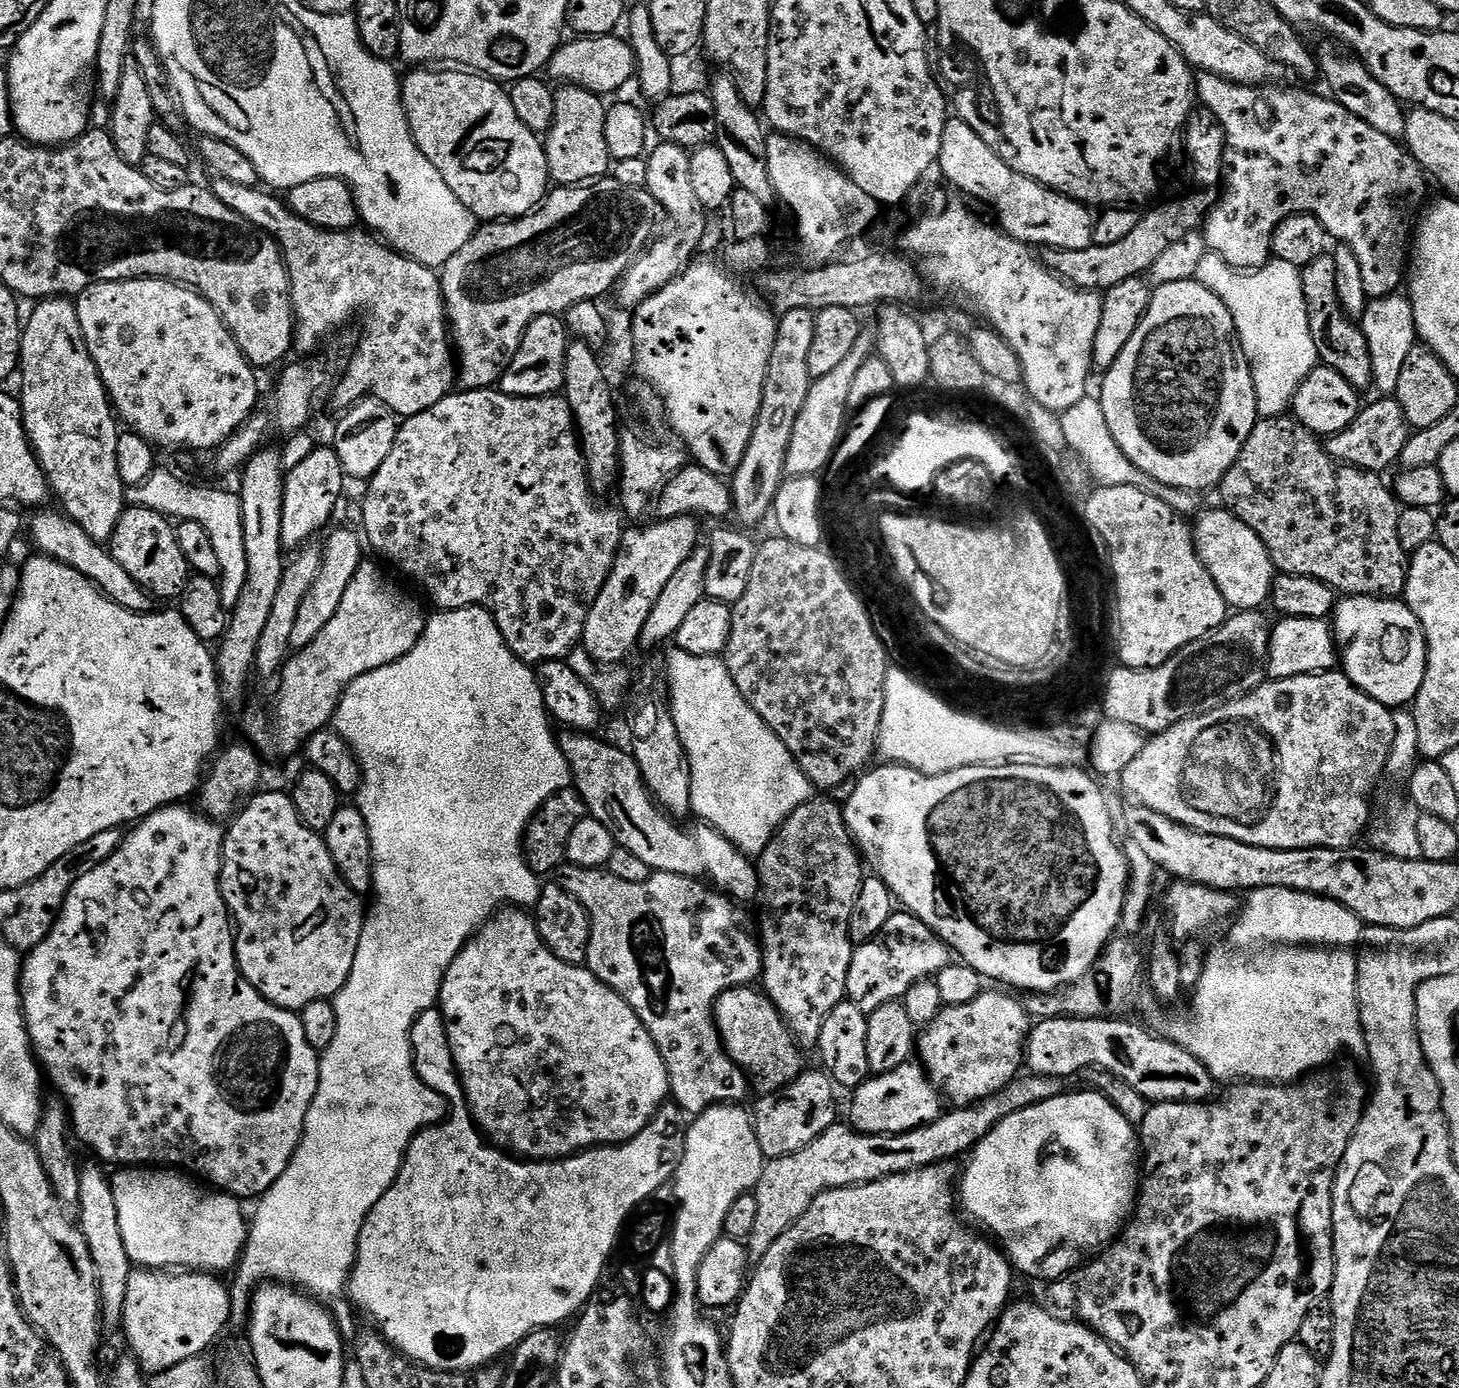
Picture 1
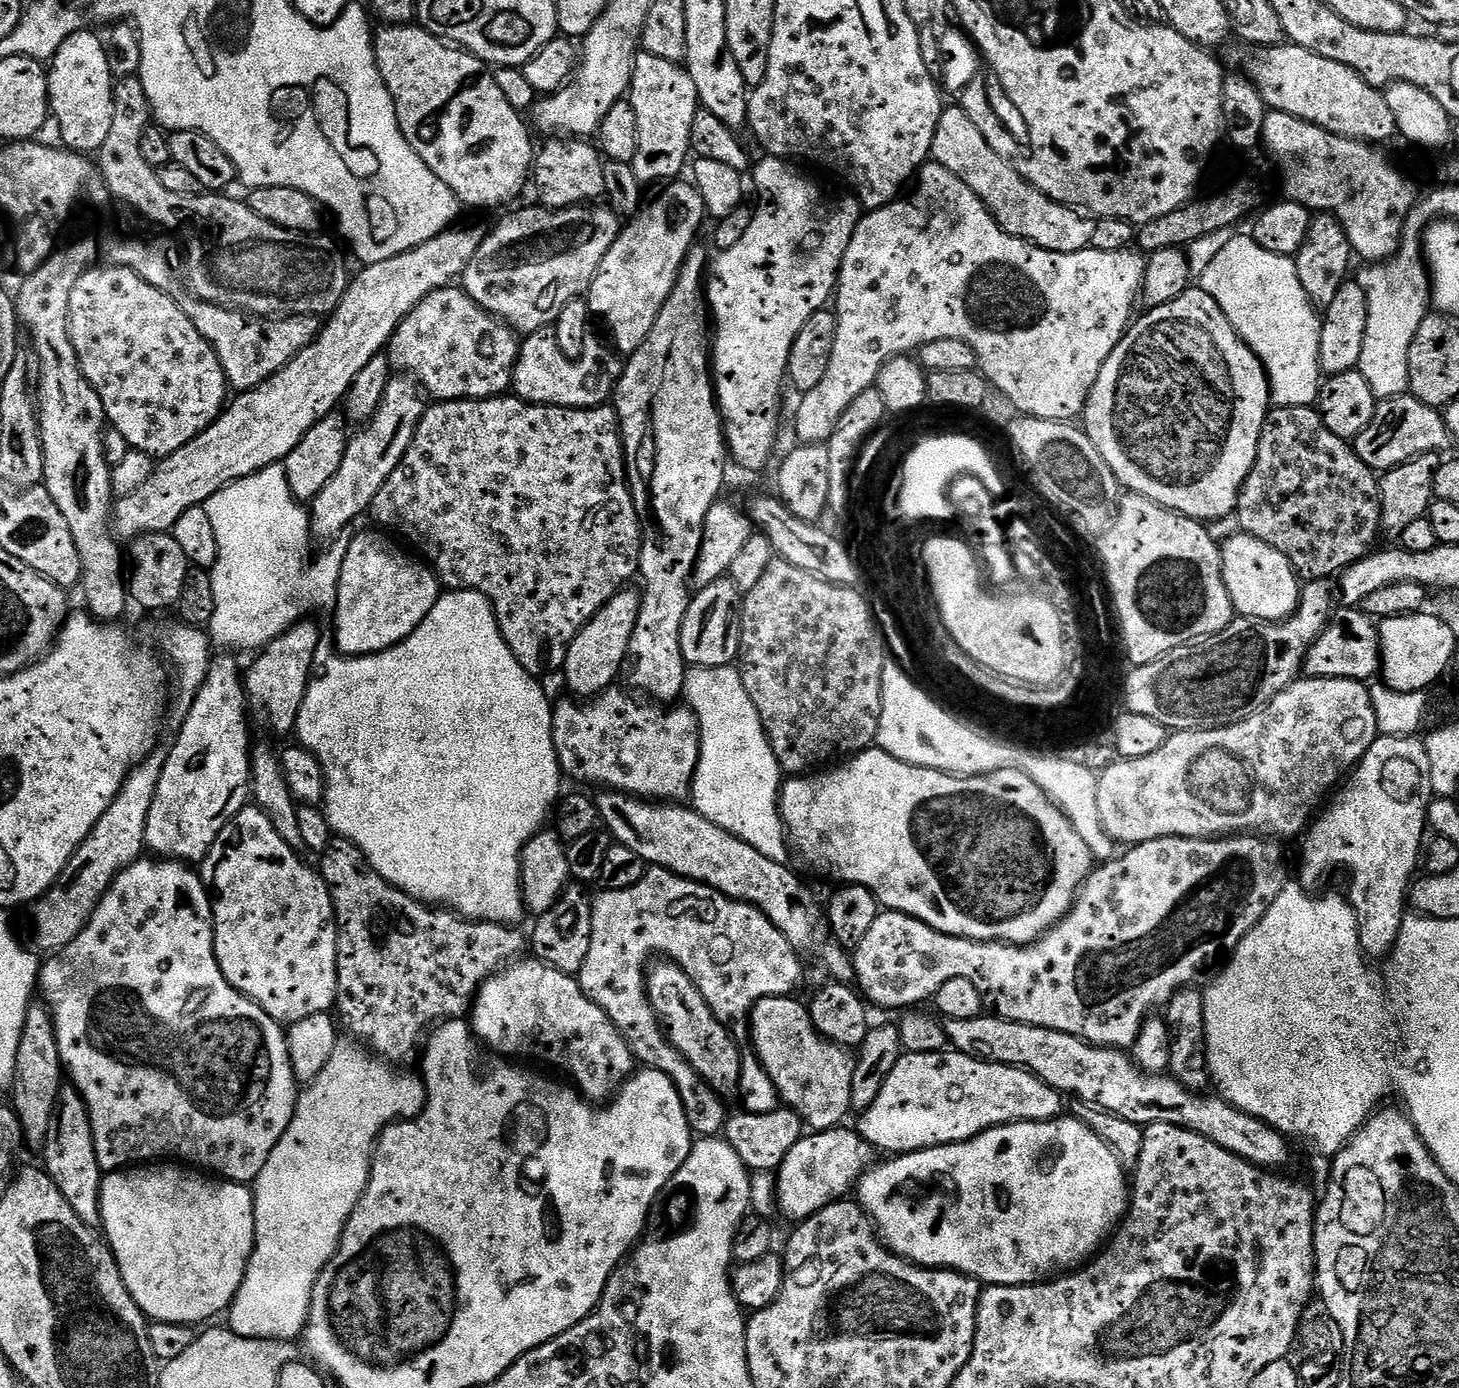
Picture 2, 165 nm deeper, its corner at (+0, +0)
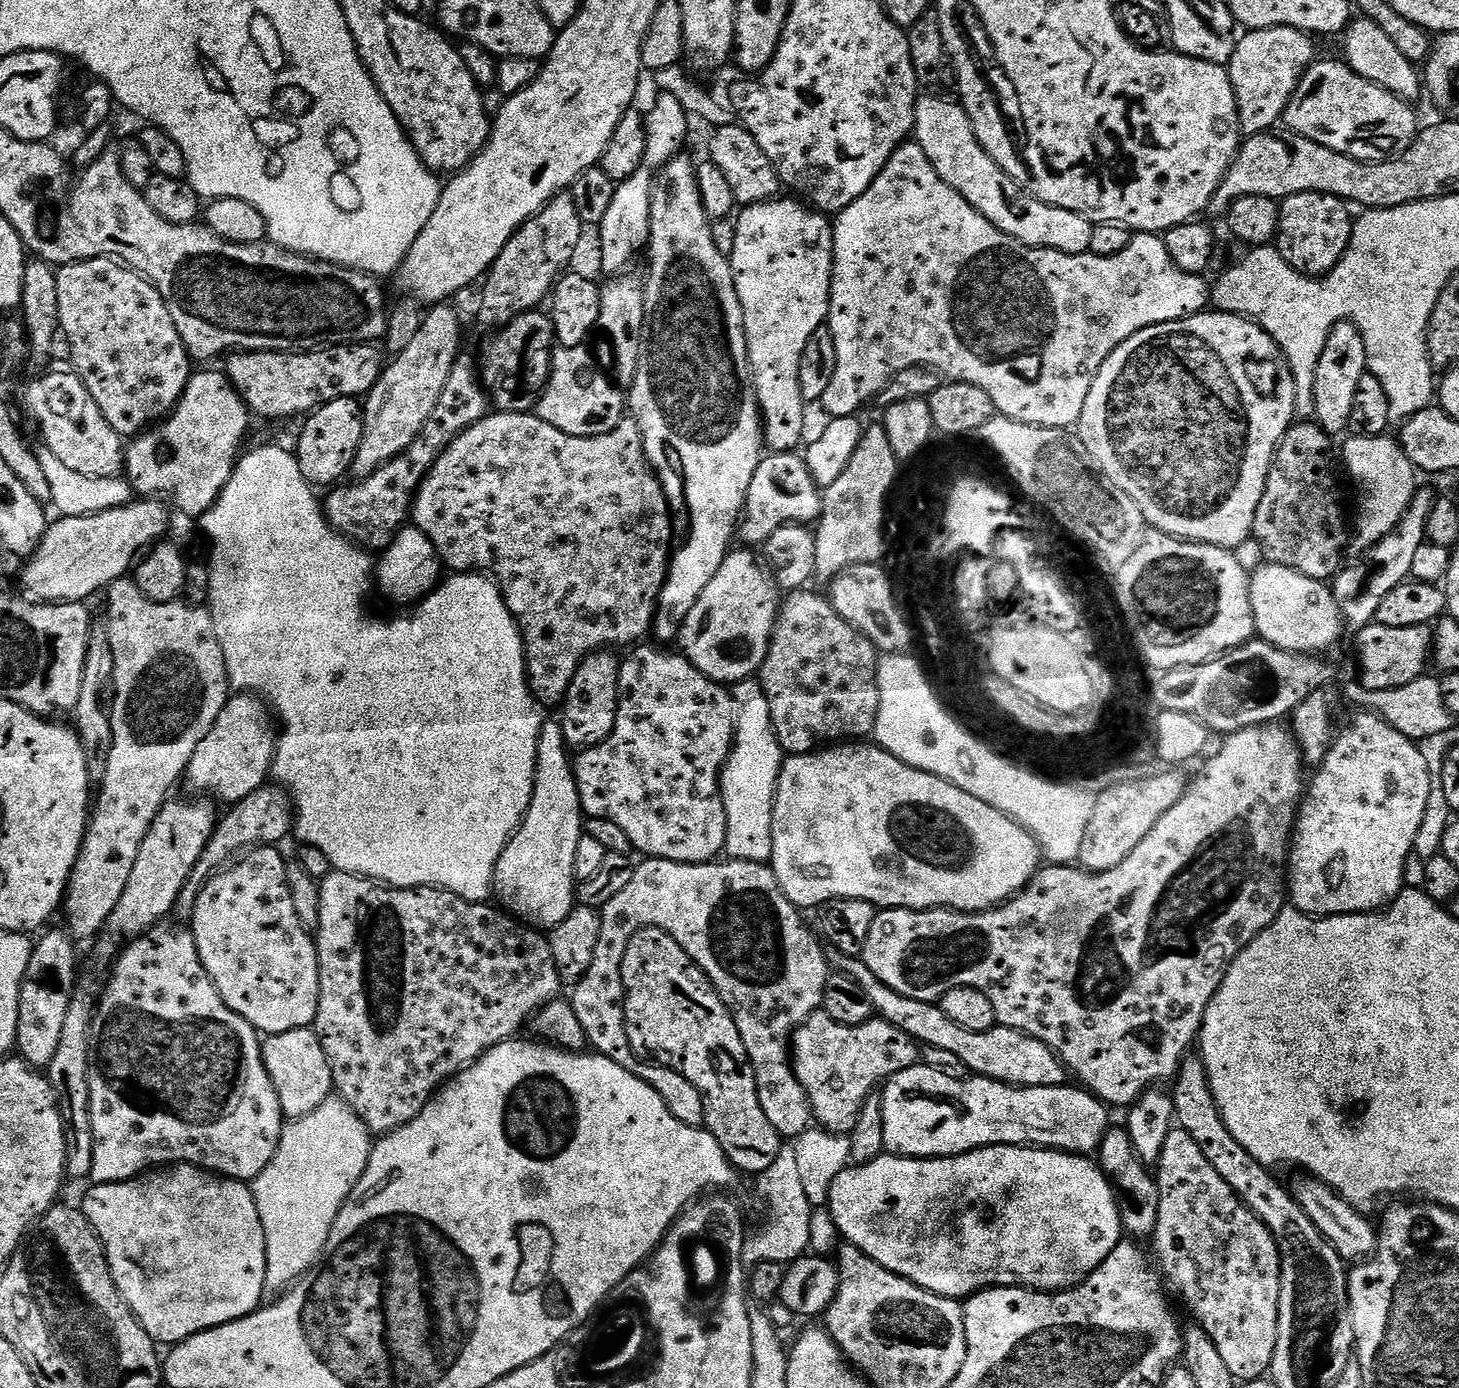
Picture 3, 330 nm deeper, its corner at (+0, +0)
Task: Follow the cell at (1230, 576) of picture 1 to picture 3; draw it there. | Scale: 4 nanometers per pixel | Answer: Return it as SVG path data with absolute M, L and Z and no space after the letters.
M1261 563L1257 572L1250 576L1250 602L1254 610L1254 622L1259 639L1270 642L1276 648L1287 652L1301 654L1324 654L1346 632L1344 618L1340 614L1340 604L1332 595L1331 587L1323 580L1306 578L1306 574L1298 574L1281 564Z

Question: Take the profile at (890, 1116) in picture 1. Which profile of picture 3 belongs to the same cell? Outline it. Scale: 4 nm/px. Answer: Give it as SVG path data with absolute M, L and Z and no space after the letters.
M918 1062L892 1075L883 1085L884 1146L893 1156L930 1160L938 1156L961 1156L975 1148L990 1148L993 1144L1023 1144L1038 1148L1055 1148L1058 1152L1092 1154L1110 1129L1109 1109L1104 1101L1083 1087L1019 1088L975 1074L959 1080L942 1074Z

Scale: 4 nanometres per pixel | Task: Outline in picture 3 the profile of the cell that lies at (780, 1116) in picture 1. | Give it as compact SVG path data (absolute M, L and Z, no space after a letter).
M640 928L633 934L626 946L620 969L624 983L626 1034L636 1055L682 1074L682 1078L686 1078L686 1082L698 1090L704 1107L704 1128L715 1138L718 1146L722 1146L733 1168L741 1173L764 1172L778 1158L782 1137L774 1126L770 1126L770 1118L762 1114L754 1070L751 1066L745 1066L743 1055L737 1054L732 1060L732 1048L743 1049L742 1034L738 1034L734 1018L728 1013L728 1007L716 993L716 987L710 983L707 974L692 961L686 950L682 950L682 946L678 946L678 942L674 942L671 932L657 928Z

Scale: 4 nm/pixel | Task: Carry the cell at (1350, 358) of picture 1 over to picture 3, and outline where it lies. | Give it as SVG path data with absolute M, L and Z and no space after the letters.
M1303 192L1288 196L1279 201L1280 225L1276 231L1274 247L1286 258L1294 270L1304 276L1317 278L1326 276L1334 270L1334 266L1344 257L1348 243L1352 237L1354 216L1351 216L1349 205L1330 194Z

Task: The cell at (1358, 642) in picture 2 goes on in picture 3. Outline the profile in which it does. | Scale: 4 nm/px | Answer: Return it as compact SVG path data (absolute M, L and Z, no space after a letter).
M1373 622L1359 629L1357 636L1360 636L1356 640L1356 660L1360 663L1358 682L1366 690L1394 690L1429 671L1434 656L1433 625L1382 626Z

